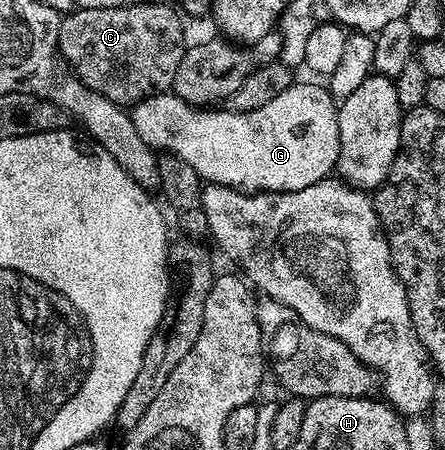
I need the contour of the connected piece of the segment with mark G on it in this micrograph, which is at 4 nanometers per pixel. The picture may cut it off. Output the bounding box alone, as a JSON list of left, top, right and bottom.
[132,81,340,193]

